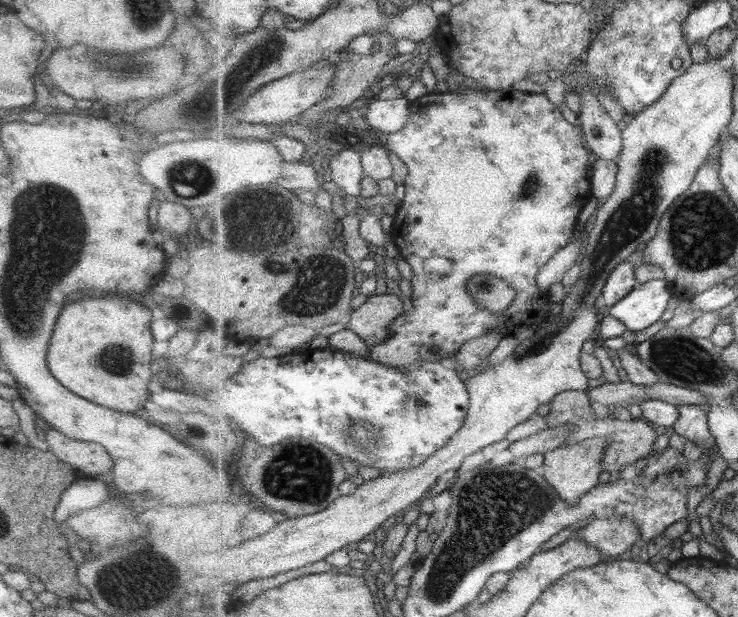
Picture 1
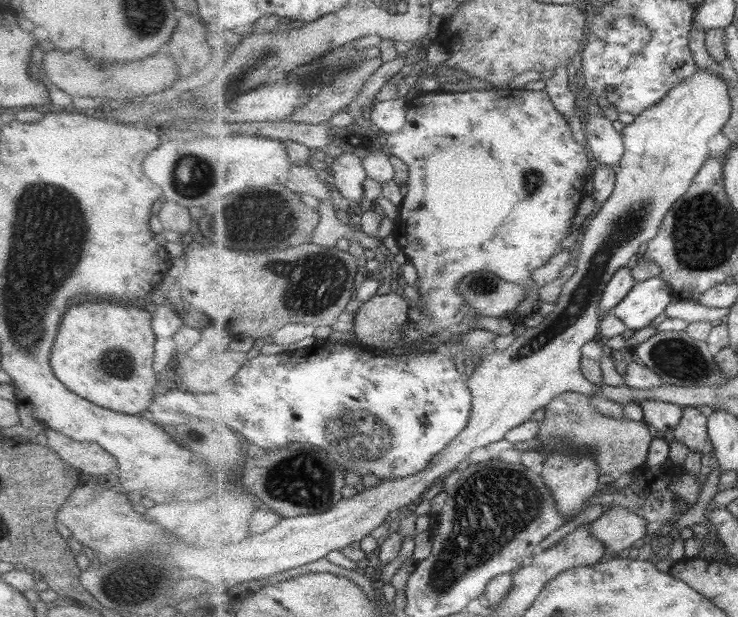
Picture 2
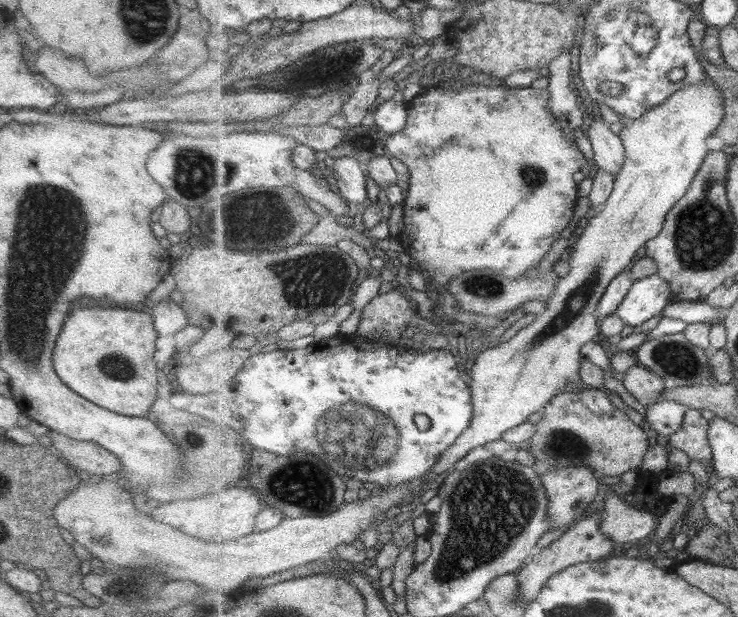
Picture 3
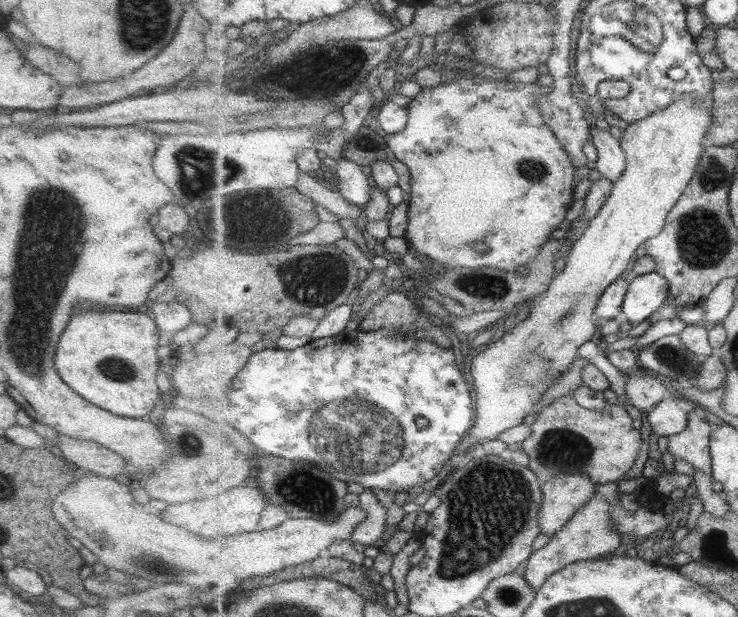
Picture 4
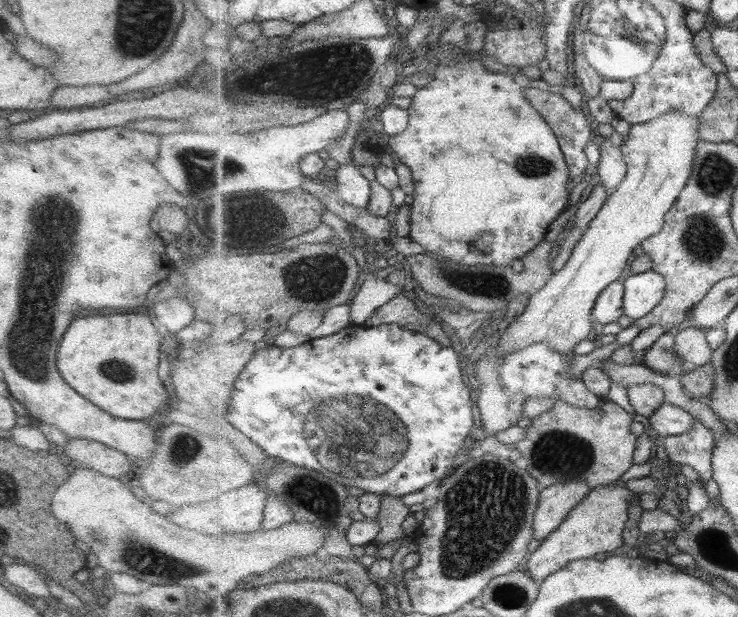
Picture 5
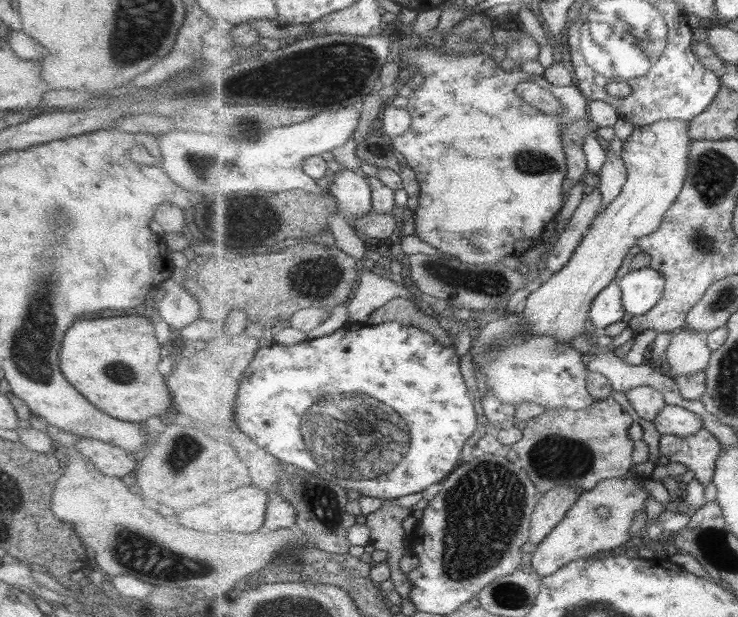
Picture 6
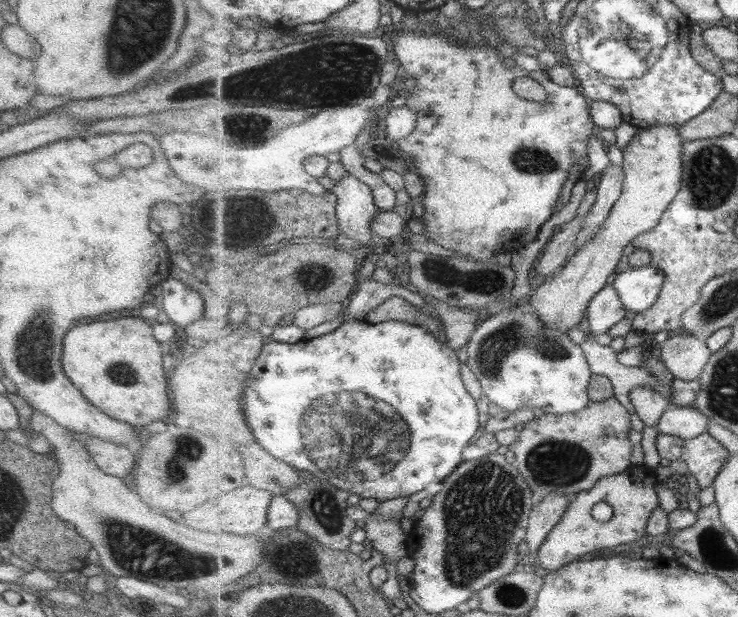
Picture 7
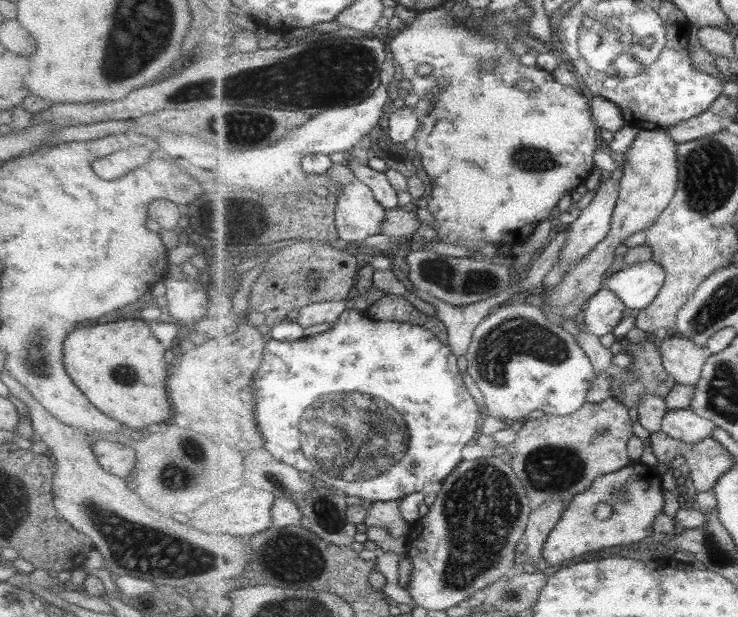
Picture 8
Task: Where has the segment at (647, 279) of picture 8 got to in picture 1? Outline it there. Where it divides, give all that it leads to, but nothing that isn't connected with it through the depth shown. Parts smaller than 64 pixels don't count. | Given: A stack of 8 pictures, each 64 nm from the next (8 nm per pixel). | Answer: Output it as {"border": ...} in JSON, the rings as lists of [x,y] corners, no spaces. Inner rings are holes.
{"border":[[[655,279],[635,287],[605,314],[613,315],[627,325],[629,331],[637,333],[659,322],[659,318],[665,314],[665,310],[672,308],[674,302],[671,285],[666,279]]]}

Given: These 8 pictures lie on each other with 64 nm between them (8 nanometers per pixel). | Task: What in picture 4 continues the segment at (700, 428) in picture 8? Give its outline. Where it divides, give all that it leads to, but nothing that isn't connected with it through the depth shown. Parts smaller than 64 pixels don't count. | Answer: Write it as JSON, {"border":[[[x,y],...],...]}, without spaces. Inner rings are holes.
{"border":[[[669,398],[659,402],[651,412],[648,412],[647,419],[652,431],[659,436],[670,438],[687,428],[689,410],[677,400]]]}

